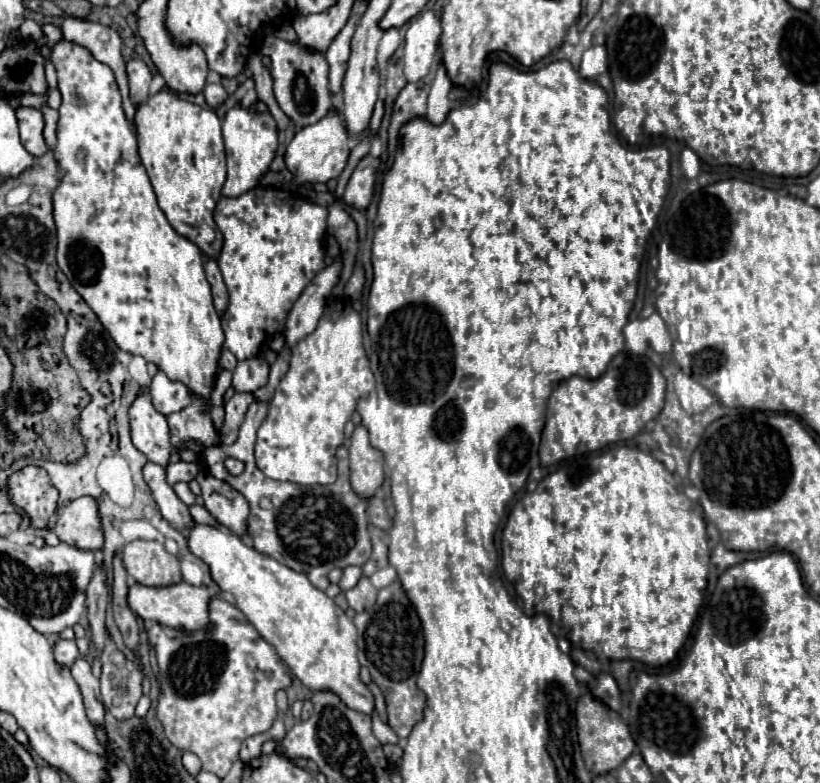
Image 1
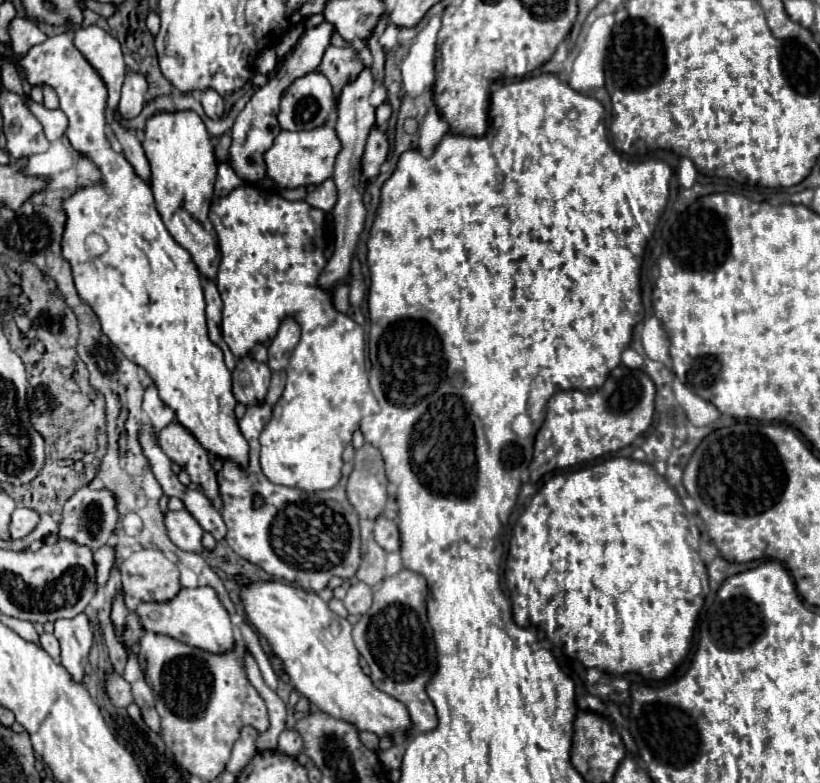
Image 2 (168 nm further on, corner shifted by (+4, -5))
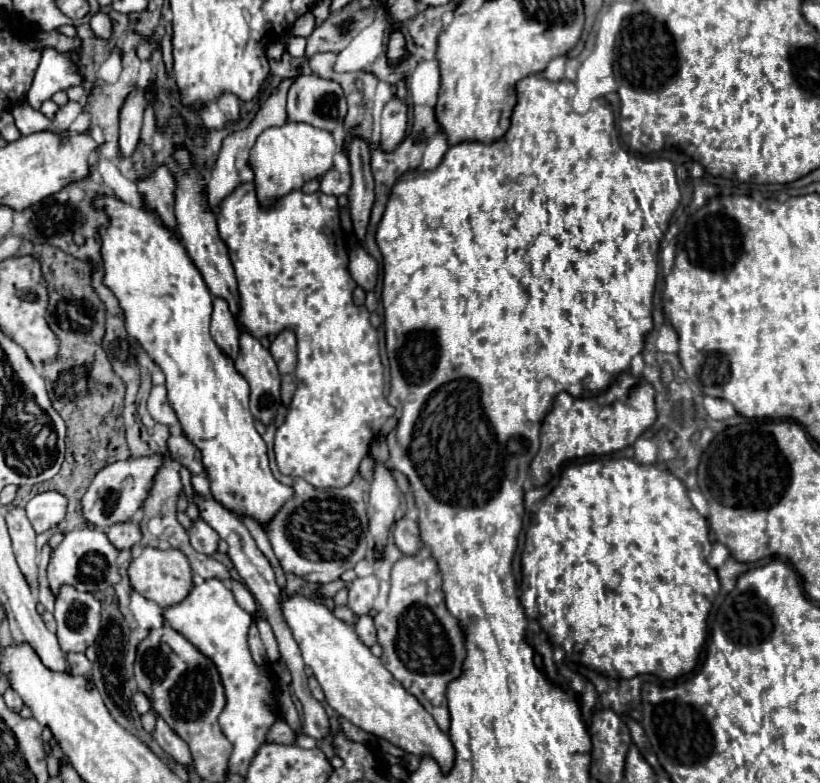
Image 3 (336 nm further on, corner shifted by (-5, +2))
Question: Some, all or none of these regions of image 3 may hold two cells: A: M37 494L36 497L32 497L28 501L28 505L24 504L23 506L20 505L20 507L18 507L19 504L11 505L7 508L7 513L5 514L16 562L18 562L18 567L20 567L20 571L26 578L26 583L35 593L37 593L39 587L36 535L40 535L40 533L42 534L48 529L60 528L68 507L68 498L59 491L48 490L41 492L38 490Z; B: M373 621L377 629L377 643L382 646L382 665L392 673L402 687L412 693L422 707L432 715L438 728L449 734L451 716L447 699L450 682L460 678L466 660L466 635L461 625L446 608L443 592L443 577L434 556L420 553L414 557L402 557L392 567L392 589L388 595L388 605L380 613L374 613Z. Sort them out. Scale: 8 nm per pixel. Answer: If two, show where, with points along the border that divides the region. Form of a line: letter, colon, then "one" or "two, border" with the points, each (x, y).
A: two, border (23, 505), (30, 526), (37, 534)
B: one

